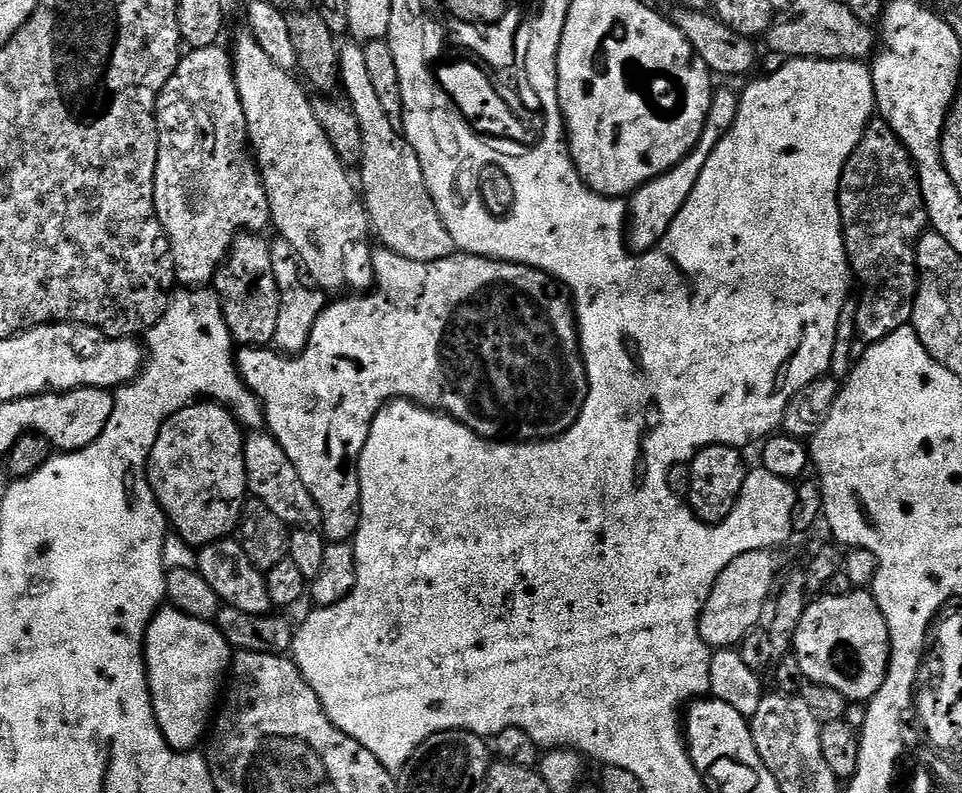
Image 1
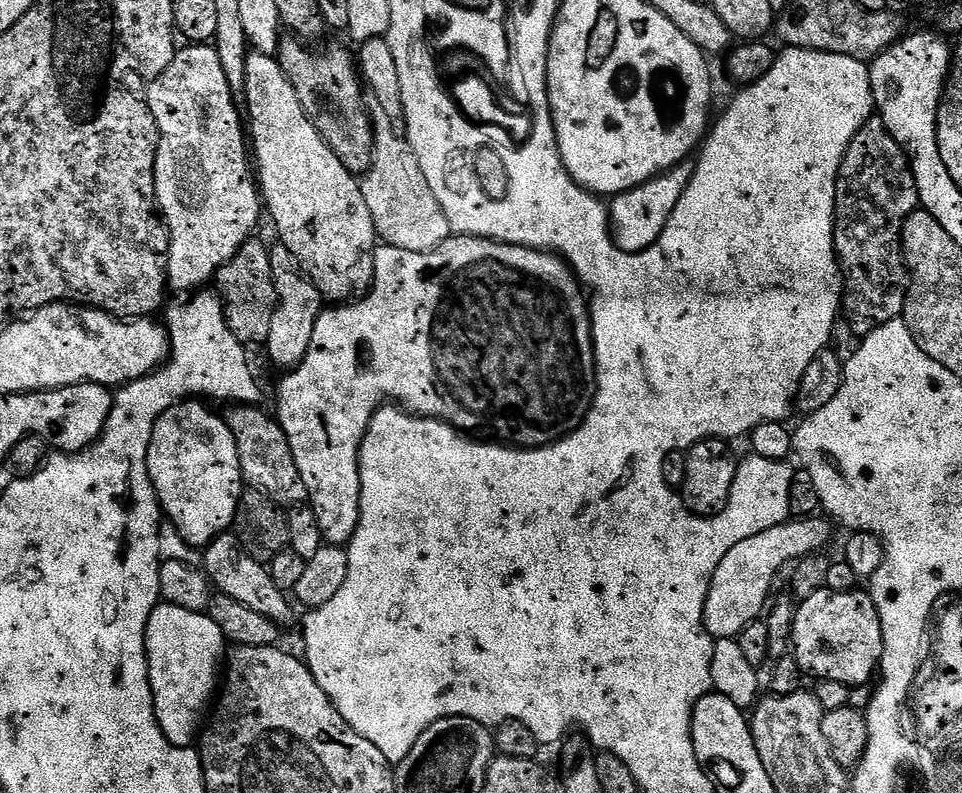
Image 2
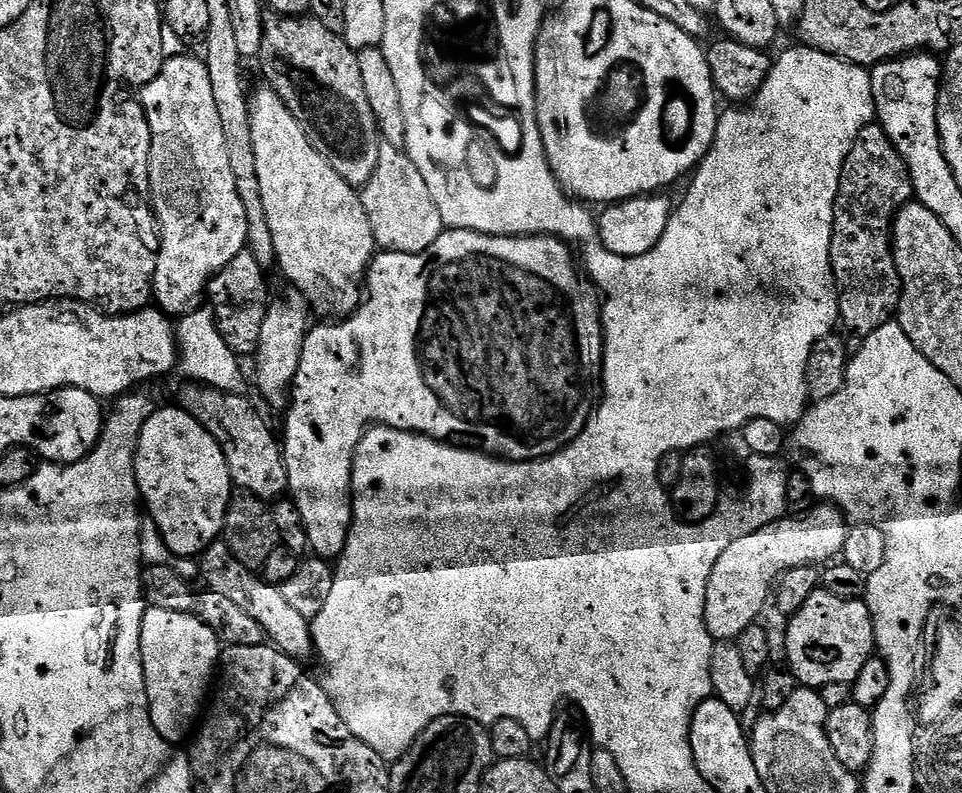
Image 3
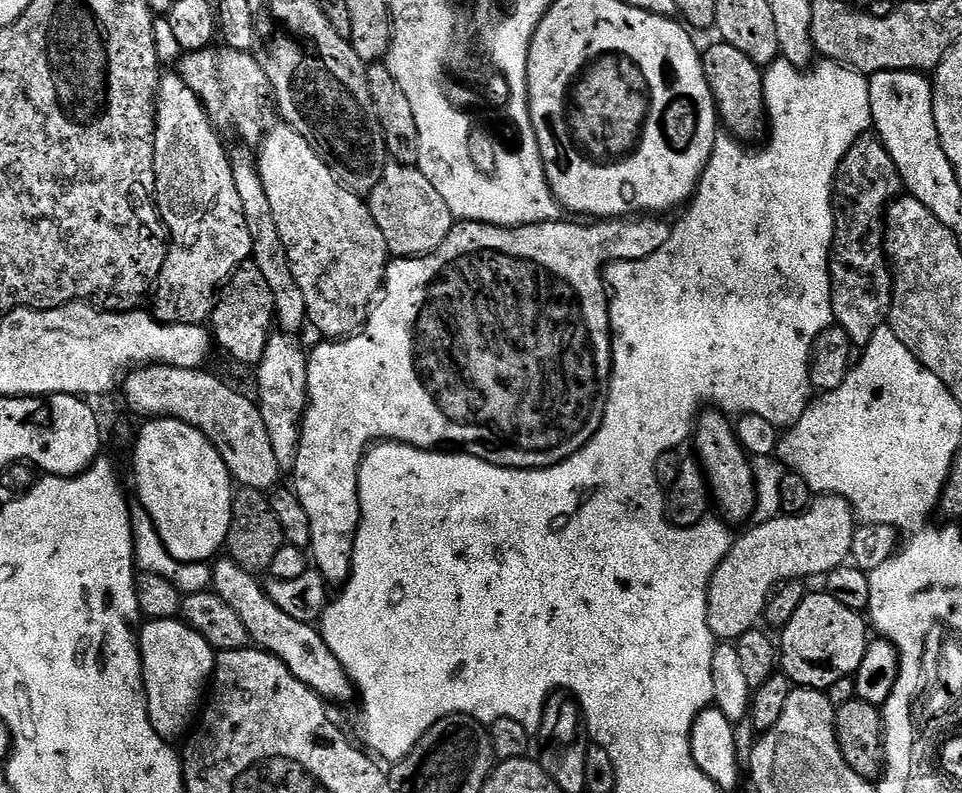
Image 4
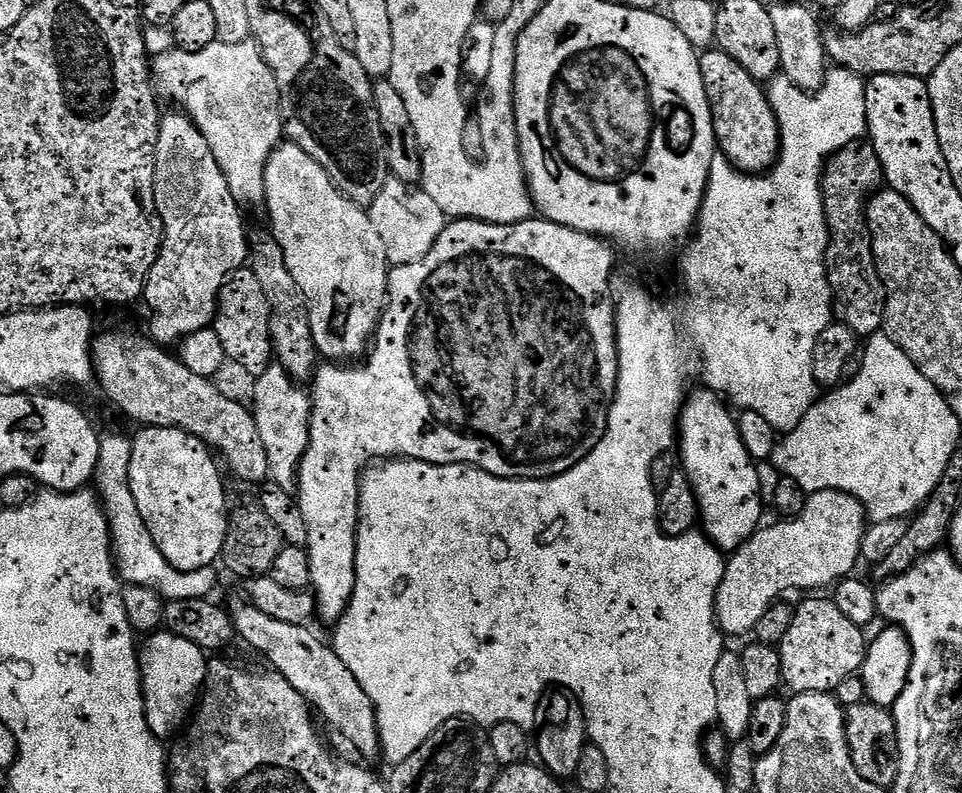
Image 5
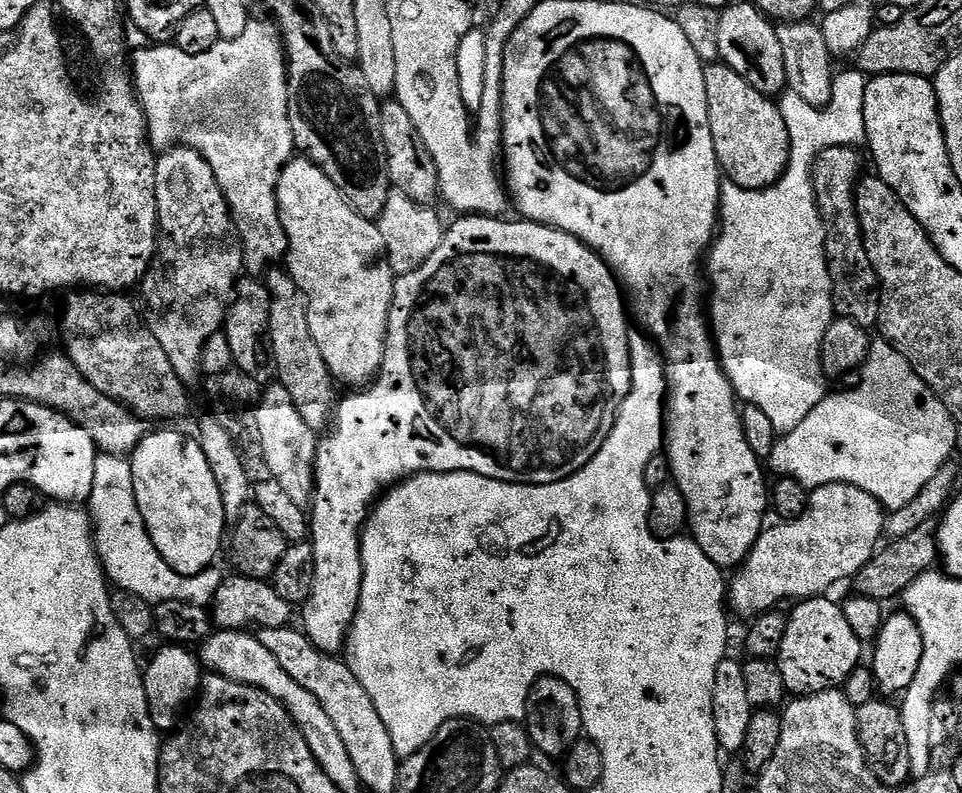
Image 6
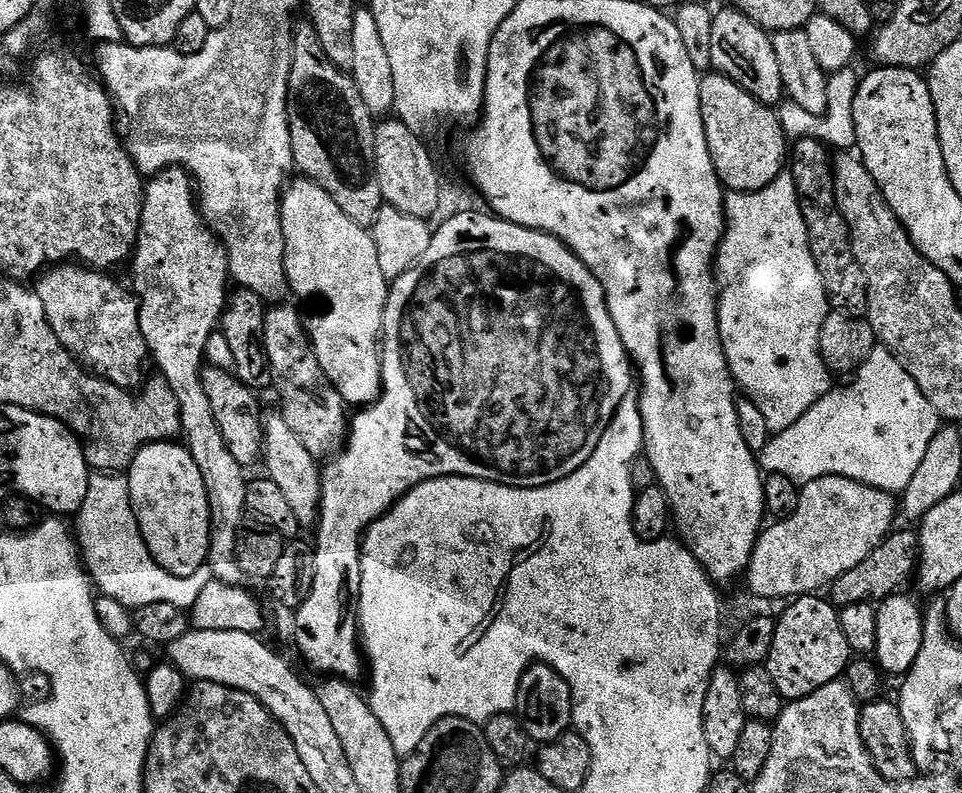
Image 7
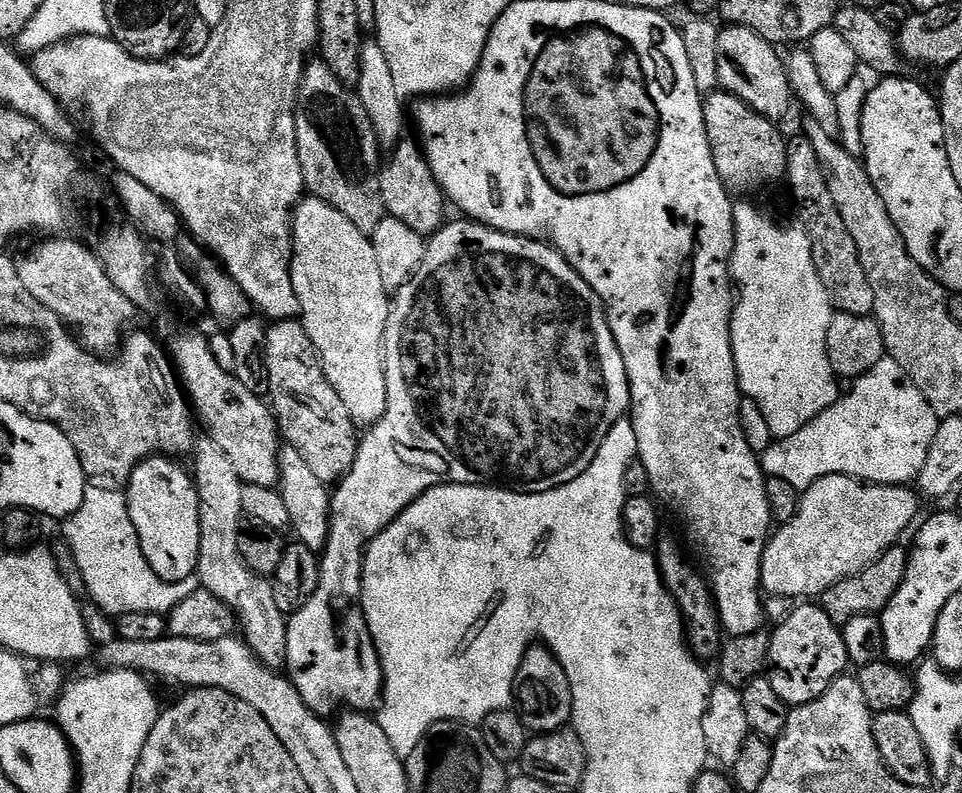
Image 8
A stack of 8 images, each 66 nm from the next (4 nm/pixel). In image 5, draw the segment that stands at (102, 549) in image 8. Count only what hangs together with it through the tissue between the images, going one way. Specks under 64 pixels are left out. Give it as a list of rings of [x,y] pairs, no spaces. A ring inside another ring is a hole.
[[[105,431],[100,437],[100,457],[94,477],[100,503],[104,513],[108,515],[108,529],[112,532],[112,551],[121,581],[128,586],[137,584],[153,588],[165,601],[211,597],[216,588],[215,567],[183,572],[170,566],[162,550],[158,550],[158,542],[154,542],[142,518],[142,510],[138,510],[138,502],[134,502],[134,490],[130,486],[132,442],[133,437],[124,432]]]

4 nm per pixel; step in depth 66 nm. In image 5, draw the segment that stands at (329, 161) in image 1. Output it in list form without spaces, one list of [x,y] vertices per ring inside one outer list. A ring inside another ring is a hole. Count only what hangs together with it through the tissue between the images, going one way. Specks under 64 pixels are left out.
[[[281,143],[272,153],[264,175],[264,204],[272,219],[270,230],[282,246],[286,266],[290,266],[290,274],[294,274],[294,282],[298,282],[308,303],[317,353],[332,362],[352,362],[369,351],[388,303],[390,265],[386,246],[371,215],[337,188],[335,180],[329,178],[317,160],[306,154],[304,147],[288,143]]]

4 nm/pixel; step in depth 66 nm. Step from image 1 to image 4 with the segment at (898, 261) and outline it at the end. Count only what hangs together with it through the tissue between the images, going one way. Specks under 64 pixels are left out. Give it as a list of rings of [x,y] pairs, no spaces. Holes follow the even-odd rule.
[[[865,134],[854,142],[854,146],[850,146],[850,150],[846,150],[846,154],[842,158],[842,162],[836,171],[836,182],[832,190],[832,217],[836,223],[834,230],[834,238],[832,239],[832,255],[828,258],[828,268],[837,277],[845,276],[844,284],[848,288],[840,288],[840,286],[832,289],[832,315],[839,321],[838,327],[846,330],[846,334],[852,339],[853,345],[863,346],[870,342],[870,338],[877,332],[880,327],[888,319],[888,311],[892,308],[892,273],[890,271],[890,261],[884,251],[884,229],[886,227],[886,213],[888,205],[901,195],[902,185],[900,183],[900,175],[894,166],[894,162],[890,158],[890,154],[886,150],[886,146],[880,141],[880,137],[875,134]]]

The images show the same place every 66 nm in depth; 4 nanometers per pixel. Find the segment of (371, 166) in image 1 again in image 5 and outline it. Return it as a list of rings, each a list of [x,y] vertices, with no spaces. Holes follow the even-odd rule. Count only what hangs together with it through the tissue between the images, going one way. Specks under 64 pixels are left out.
[[[389,178],[386,186],[382,186],[378,198],[370,205],[370,215],[376,223],[378,234],[382,234],[388,262],[392,266],[418,262],[423,256],[430,254],[446,227],[442,206],[434,202],[429,192],[425,192],[423,187],[413,186],[405,180],[395,178]]]

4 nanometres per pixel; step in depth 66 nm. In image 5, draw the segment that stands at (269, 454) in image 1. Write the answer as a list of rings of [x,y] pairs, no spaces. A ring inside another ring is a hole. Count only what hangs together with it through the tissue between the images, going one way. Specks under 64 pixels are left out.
[[[108,332],[105,336],[97,335],[92,345],[94,376],[100,380],[100,388],[129,416],[137,420],[137,425],[149,428],[181,428],[183,432],[194,434],[215,450],[228,462],[240,480],[248,484],[259,485],[269,479],[266,448],[258,432],[252,409],[247,403],[239,404],[232,396],[227,396],[216,385],[215,379],[194,374],[184,365],[183,360],[175,355],[167,356],[165,349],[151,339],[143,340],[140,336],[131,336],[128,332]]]

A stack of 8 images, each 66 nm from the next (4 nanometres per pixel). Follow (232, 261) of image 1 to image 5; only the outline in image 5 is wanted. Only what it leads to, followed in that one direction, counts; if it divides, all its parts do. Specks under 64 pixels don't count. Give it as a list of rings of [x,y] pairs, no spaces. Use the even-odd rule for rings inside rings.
[[[251,267],[238,269],[224,283],[220,301],[216,303],[214,327],[229,361],[233,365],[236,363],[242,371],[249,372],[249,377],[262,375],[274,363],[270,338],[270,302],[262,282],[258,280],[258,274],[254,274]]]

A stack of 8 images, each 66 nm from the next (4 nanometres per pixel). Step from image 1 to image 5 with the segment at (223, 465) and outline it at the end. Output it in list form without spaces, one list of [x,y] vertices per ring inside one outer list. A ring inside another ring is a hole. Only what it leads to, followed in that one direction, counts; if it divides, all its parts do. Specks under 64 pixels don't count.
[[[144,426],[139,431],[132,442],[130,486],[158,550],[170,566],[183,572],[213,567],[224,554],[230,515],[213,449],[181,428]]]

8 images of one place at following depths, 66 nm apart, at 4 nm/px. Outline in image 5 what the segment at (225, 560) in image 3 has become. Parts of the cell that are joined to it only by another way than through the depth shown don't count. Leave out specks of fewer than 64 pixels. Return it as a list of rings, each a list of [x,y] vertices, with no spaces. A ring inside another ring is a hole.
[[[241,598],[241,600],[230,604],[230,611],[237,637],[241,641],[244,639],[254,651],[261,652],[268,659],[267,667],[273,672],[282,674],[282,678],[286,678],[319,715],[320,712],[324,715],[324,720],[330,727],[340,731],[342,739],[349,740],[364,756],[379,757],[381,755],[380,731],[378,730],[374,702],[370,702],[370,694],[366,694],[366,690],[362,690],[362,682],[358,682],[358,678],[354,678],[354,674],[350,674],[350,666],[346,666],[346,662],[342,662],[342,658],[338,658],[336,649],[325,637],[323,640],[322,637],[315,636],[311,632],[313,629],[307,624],[278,622],[278,618],[264,614],[258,606],[254,606],[252,601],[247,598]]]

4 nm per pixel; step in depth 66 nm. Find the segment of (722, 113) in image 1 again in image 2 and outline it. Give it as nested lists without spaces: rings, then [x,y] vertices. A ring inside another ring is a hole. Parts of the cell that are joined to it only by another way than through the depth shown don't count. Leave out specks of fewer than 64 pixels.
[[[691,163],[677,164],[675,168],[661,172],[653,180],[647,180],[645,184],[639,184],[637,188],[631,188],[611,197],[610,228],[614,233],[616,247],[621,253],[639,254],[652,248],[658,242],[662,230],[666,230],[666,222],[670,222],[670,214],[674,214],[674,206],[678,206],[690,182],[692,170]]]

